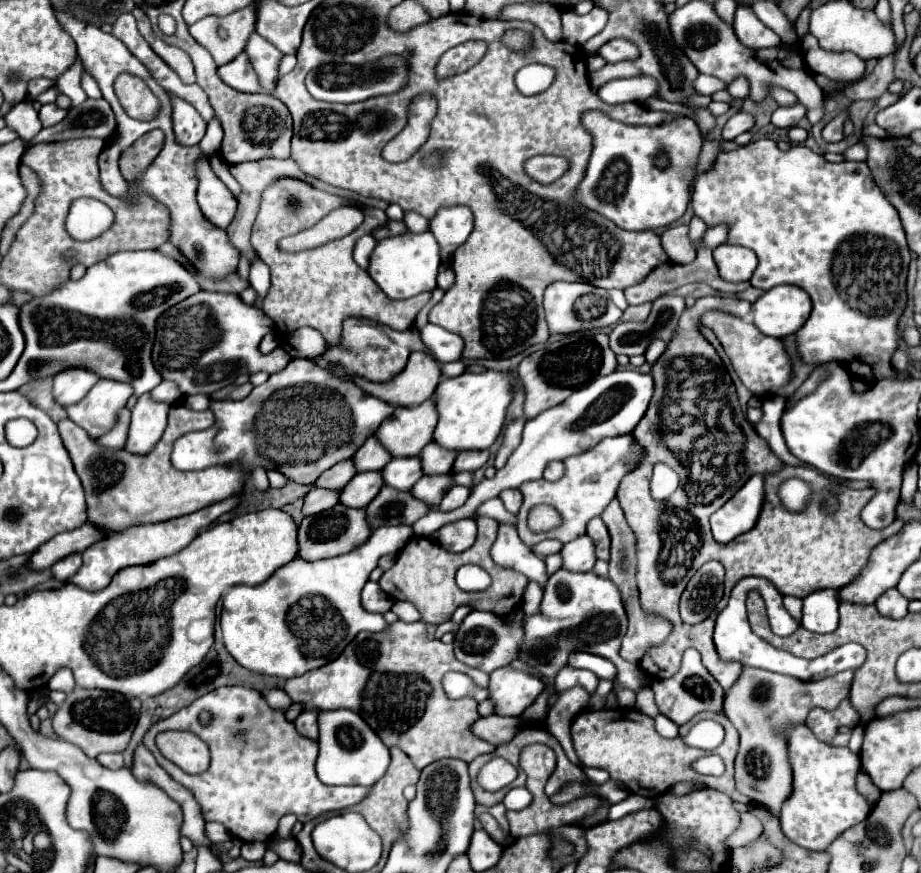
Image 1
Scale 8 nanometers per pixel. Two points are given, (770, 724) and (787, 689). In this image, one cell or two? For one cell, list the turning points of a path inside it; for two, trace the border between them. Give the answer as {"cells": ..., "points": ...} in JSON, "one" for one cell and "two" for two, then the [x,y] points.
{"cells":"one","points":[[785,707]]}

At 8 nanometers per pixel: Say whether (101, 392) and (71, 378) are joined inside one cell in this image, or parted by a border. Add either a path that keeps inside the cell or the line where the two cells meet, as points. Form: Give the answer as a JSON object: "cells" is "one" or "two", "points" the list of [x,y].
{"cells":"two","points":[[65,408],[68,405],[78,403],[98,382],[99,378]]}

